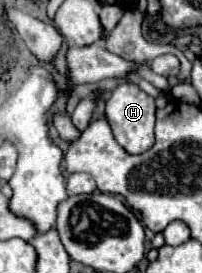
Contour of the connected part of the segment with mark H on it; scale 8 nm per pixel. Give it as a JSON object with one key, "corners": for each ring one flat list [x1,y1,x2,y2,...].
{"corners":[[122,81,110,95,110,99,106,101,106,117,110,121,112,133,116,137,116,141,128,151,128,153,142,153,146,149,152,147,154,141,154,99,144,93,136,83,132,81]]}

